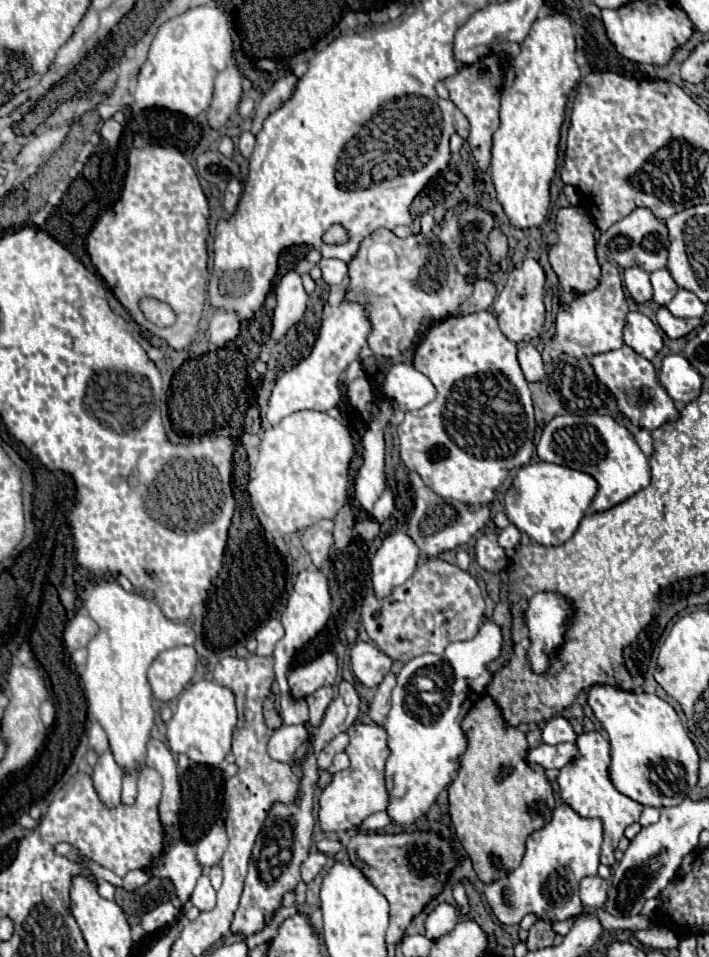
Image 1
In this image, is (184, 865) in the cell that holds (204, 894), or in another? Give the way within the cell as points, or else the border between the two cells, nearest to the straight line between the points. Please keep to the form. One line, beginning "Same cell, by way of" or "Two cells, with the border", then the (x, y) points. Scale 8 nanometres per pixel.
Two cells, with the border (191, 905), (191, 895), (193, 894), (195, 885), (197, 884), (199, 877), (204, 872)

